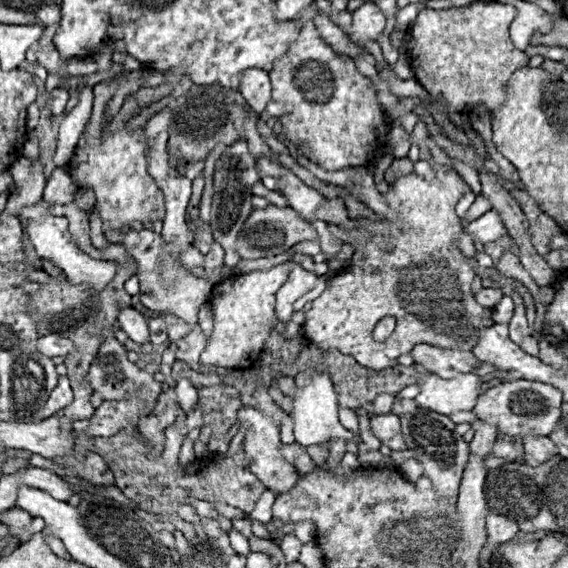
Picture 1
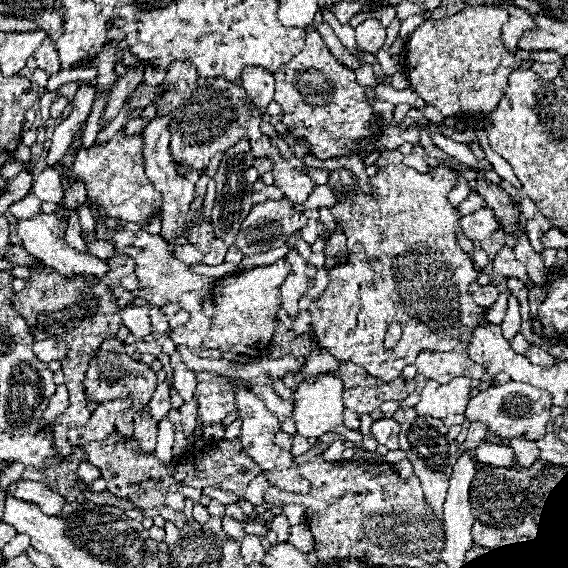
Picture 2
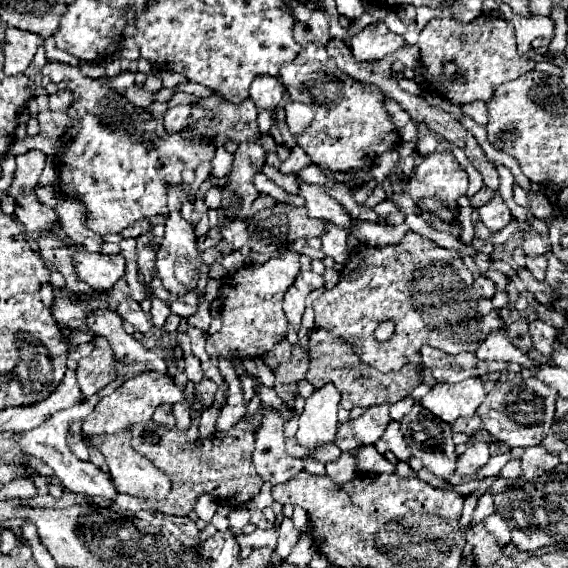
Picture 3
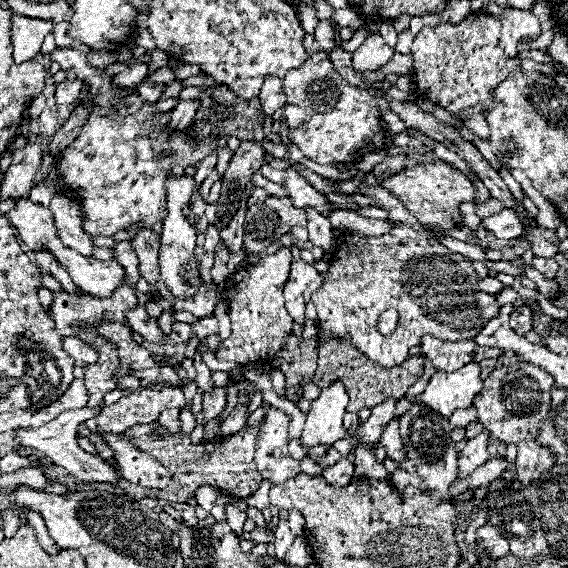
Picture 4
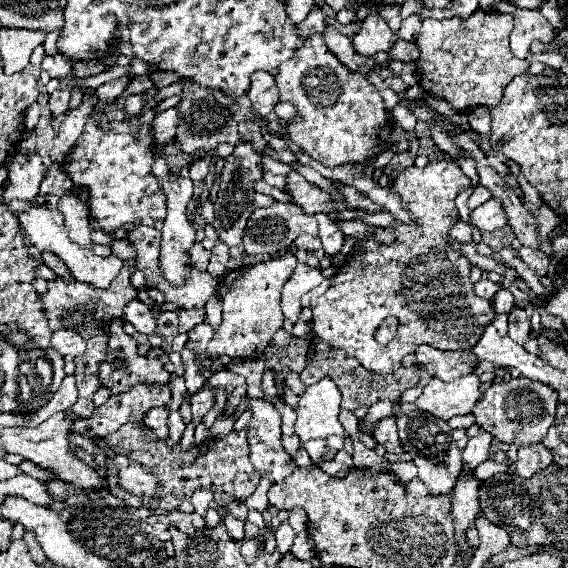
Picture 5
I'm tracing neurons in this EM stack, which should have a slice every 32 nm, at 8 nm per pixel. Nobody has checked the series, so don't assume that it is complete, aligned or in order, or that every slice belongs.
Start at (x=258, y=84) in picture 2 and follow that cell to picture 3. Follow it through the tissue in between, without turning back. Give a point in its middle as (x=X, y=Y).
(x=265, y=92)

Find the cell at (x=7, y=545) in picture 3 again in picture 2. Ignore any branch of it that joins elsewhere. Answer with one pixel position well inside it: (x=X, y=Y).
(x=0, y=534)

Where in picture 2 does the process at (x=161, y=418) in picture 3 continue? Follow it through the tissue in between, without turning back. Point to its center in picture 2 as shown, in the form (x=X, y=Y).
(x=146, y=433)

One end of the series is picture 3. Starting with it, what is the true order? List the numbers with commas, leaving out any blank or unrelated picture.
3, 4, 5, 1, 2

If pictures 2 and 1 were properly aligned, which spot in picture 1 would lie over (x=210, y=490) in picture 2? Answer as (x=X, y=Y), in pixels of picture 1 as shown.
(x=217, y=504)

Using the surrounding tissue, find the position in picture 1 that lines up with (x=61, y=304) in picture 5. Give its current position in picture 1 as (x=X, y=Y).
(x=54, y=308)

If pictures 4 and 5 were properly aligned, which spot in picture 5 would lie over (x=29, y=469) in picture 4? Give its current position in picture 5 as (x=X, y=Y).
(x=23, y=479)

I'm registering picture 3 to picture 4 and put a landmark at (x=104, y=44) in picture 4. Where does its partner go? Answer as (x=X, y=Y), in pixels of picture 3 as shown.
(x=91, y=55)

